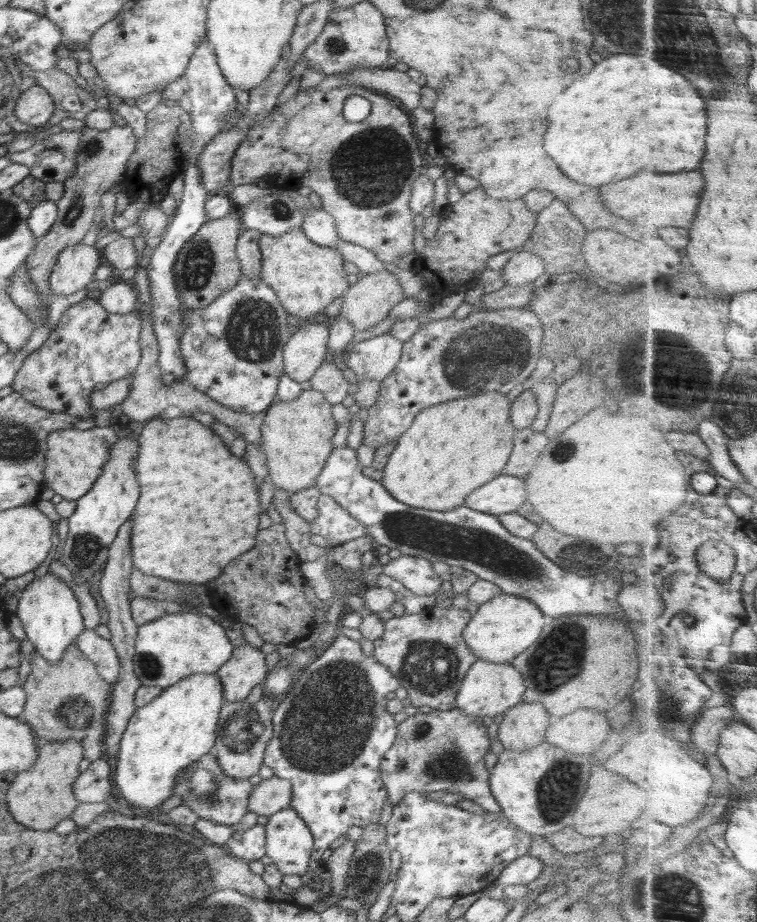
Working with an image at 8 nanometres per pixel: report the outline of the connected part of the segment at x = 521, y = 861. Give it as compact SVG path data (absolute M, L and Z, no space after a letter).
M530 854L518 857L502 869L496 884L501 886L531 884L542 874L543 868L542 861Z

